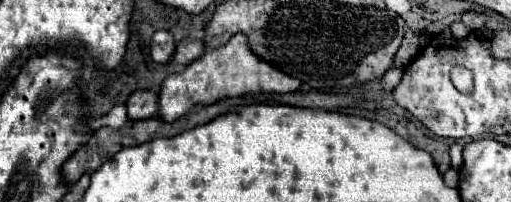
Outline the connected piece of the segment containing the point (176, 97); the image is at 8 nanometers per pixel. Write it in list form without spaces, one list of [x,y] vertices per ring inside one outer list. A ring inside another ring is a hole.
[[[237,33],[227,45],[205,53],[203,57],[187,65],[183,73],[169,75],[163,81],[157,115],[163,121],[175,121],[195,105],[211,105],[225,97],[243,97],[253,93],[291,93],[297,91],[299,87],[301,87],[299,79],[293,79],[283,71],[277,71],[263,59],[257,59],[257,55],[249,51],[247,39],[241,33]]]

